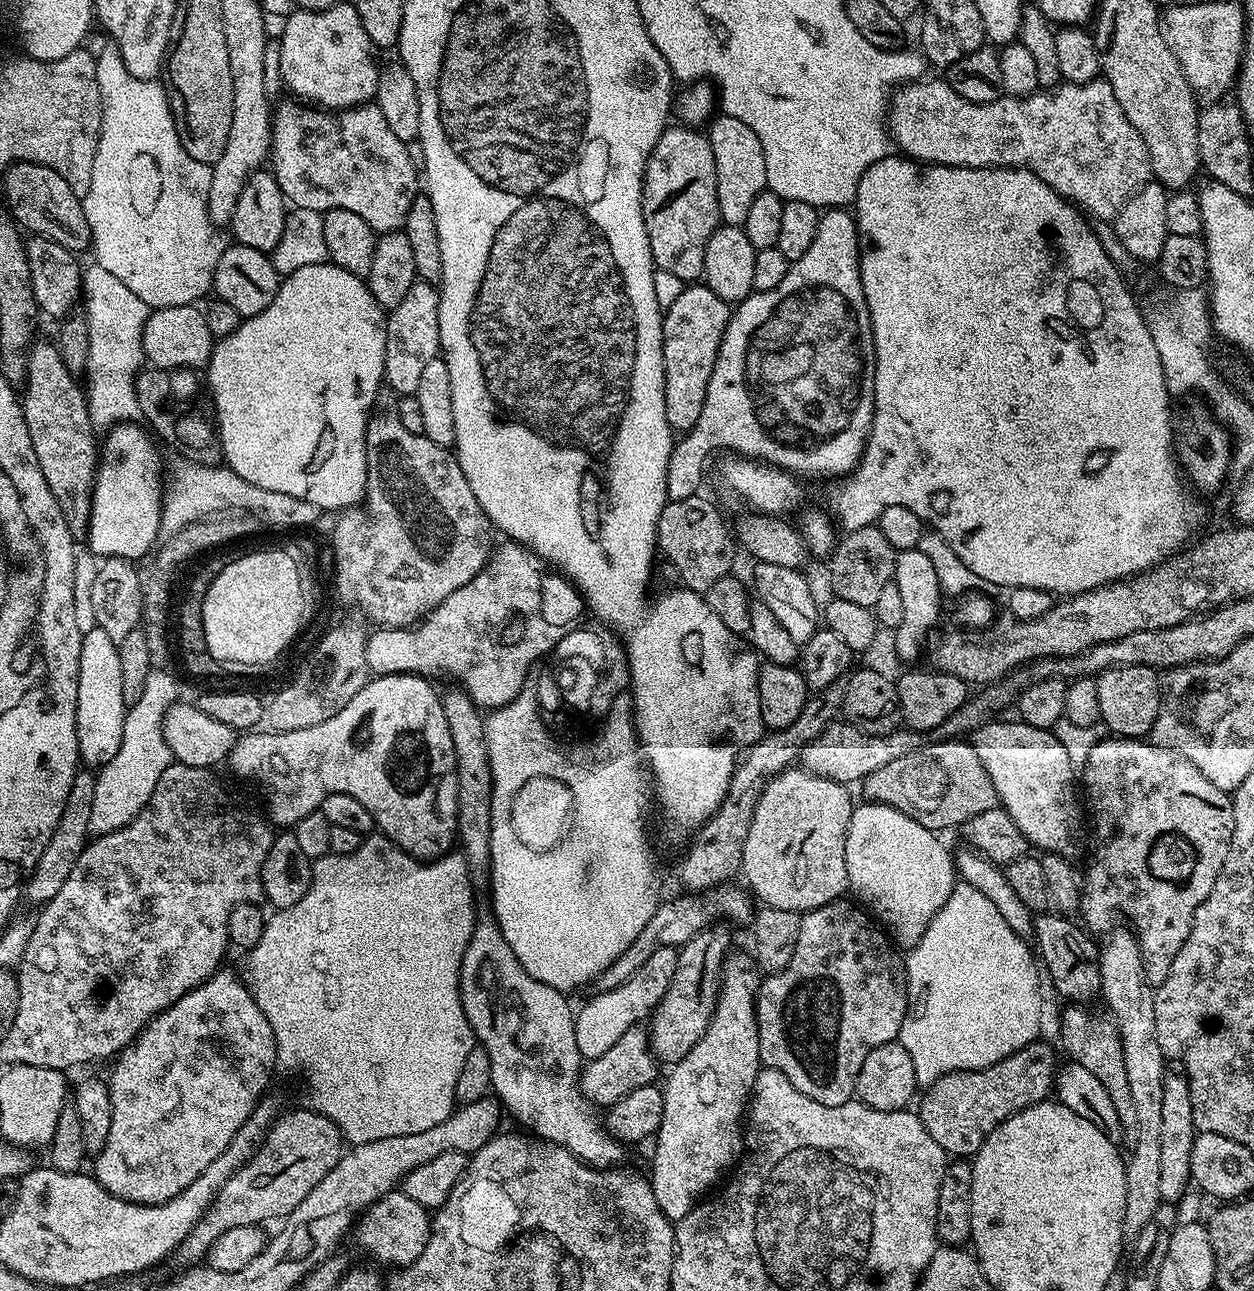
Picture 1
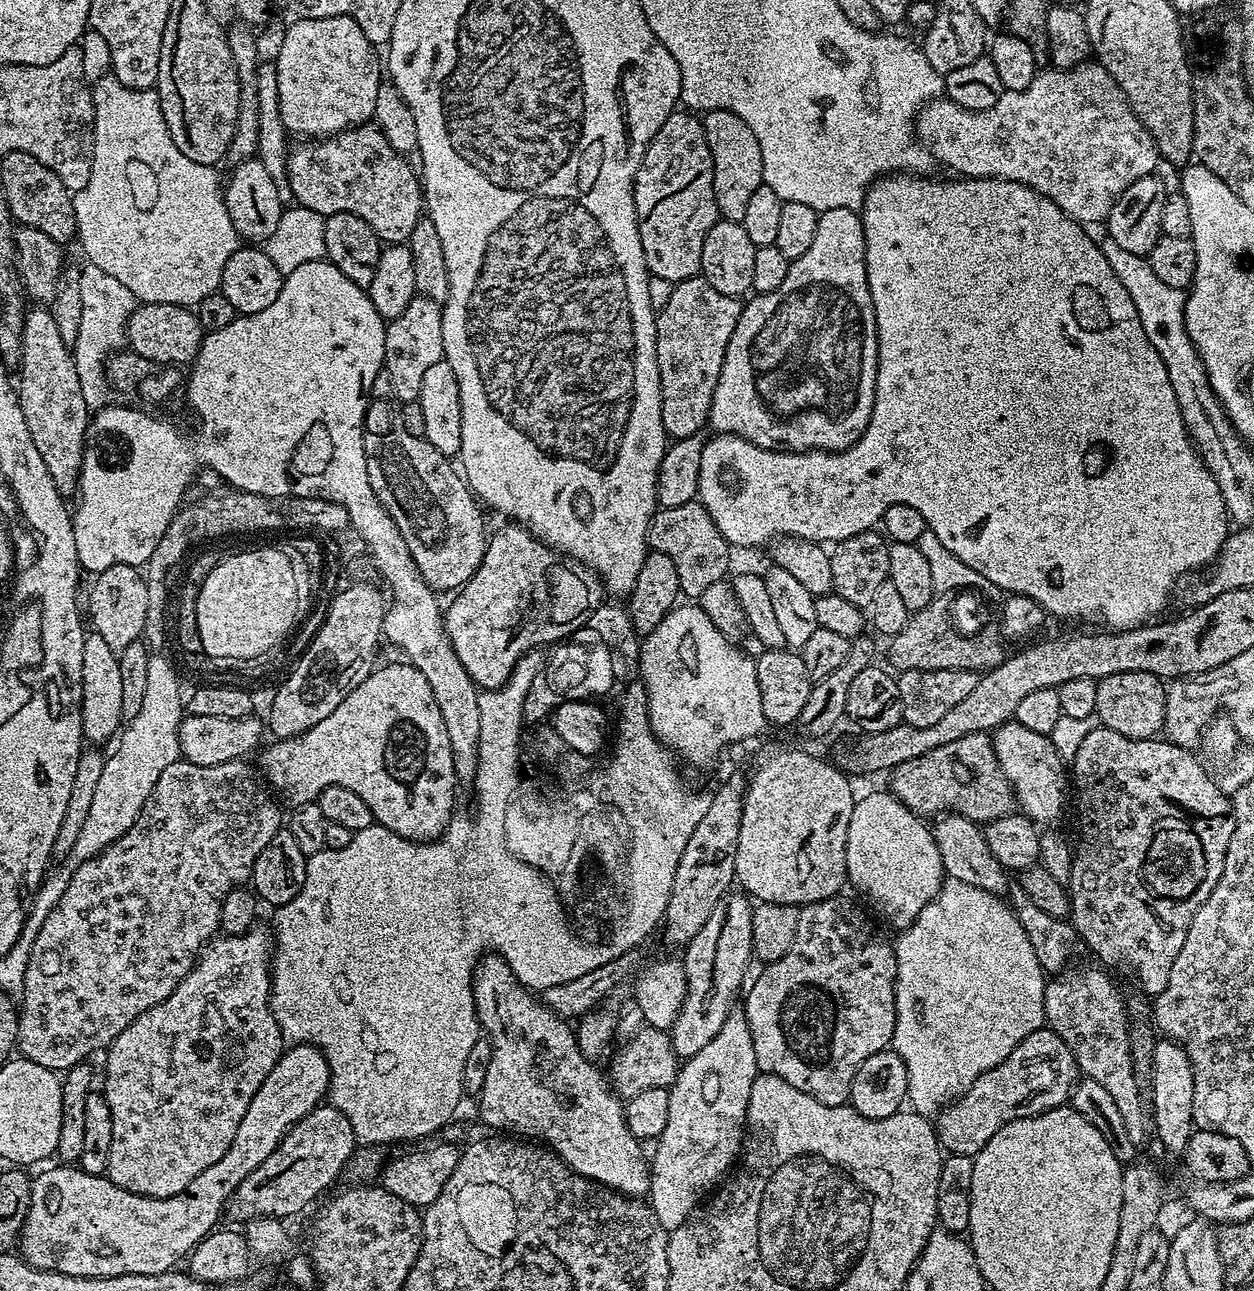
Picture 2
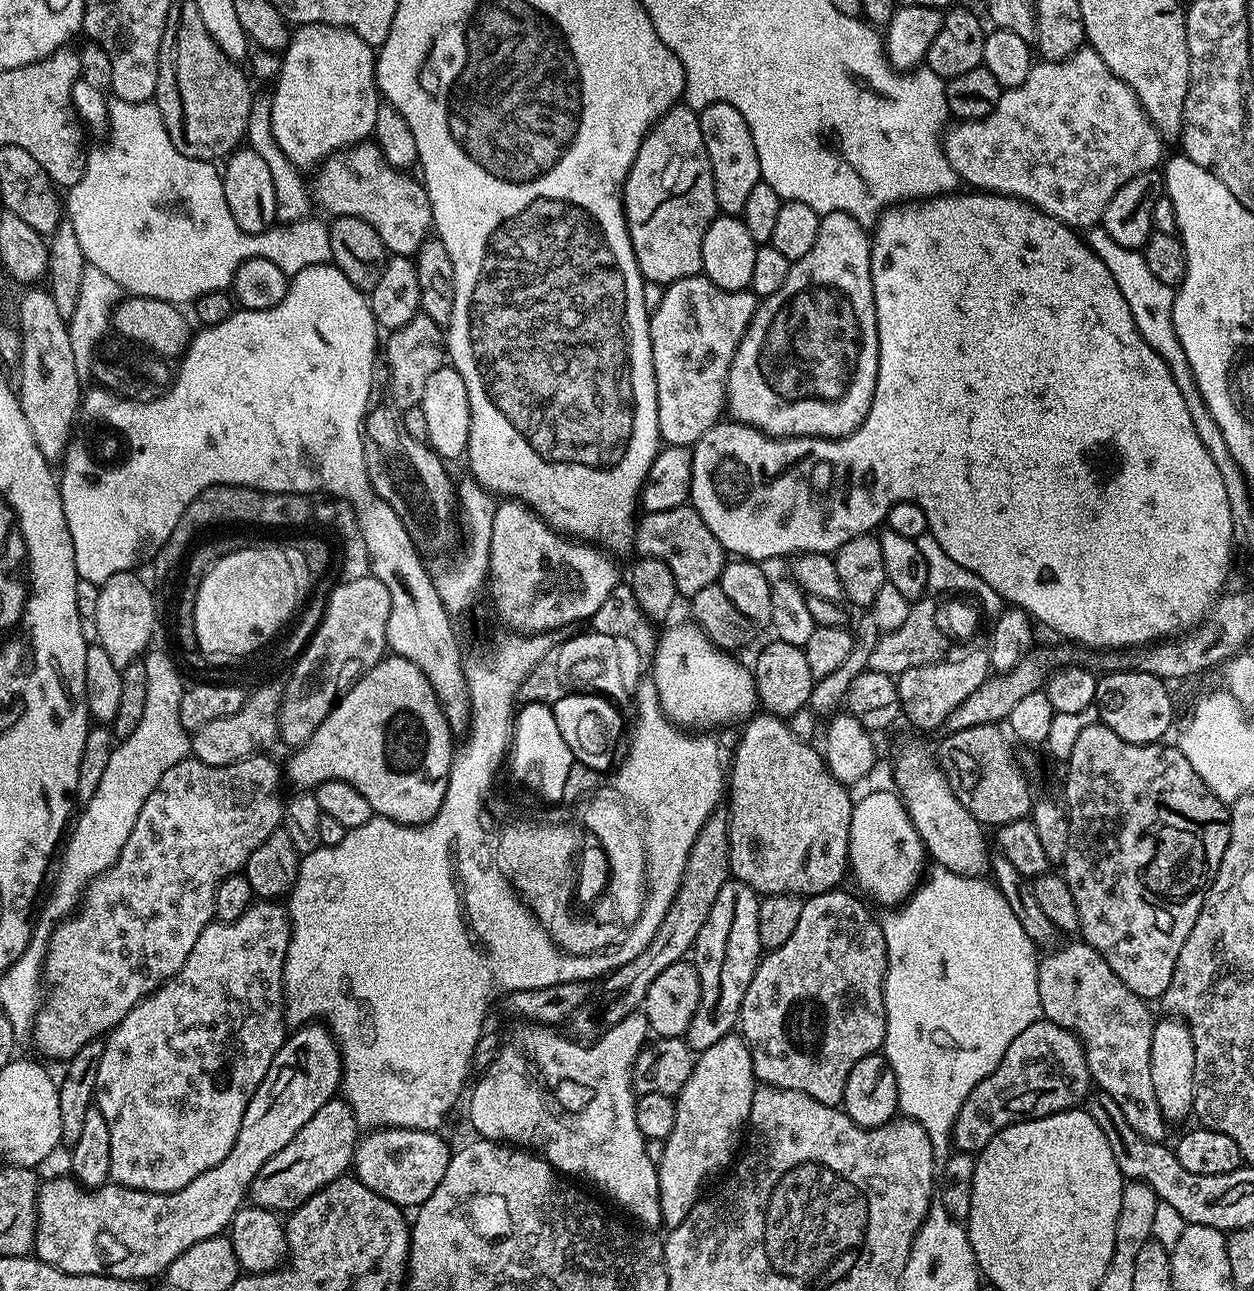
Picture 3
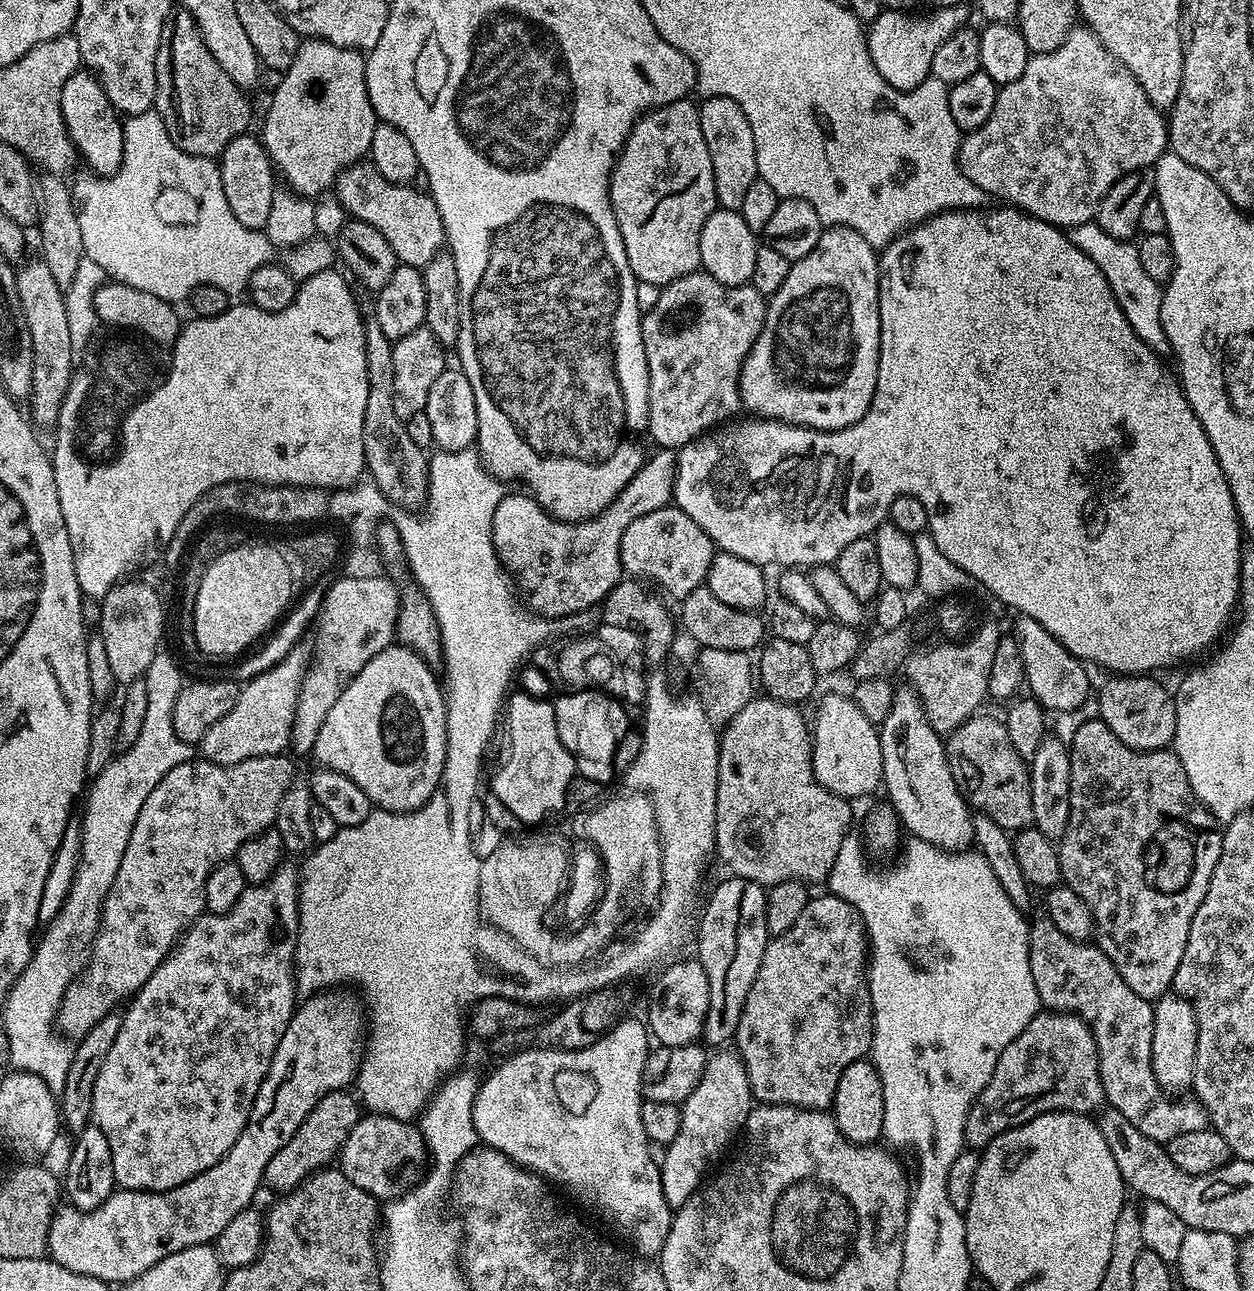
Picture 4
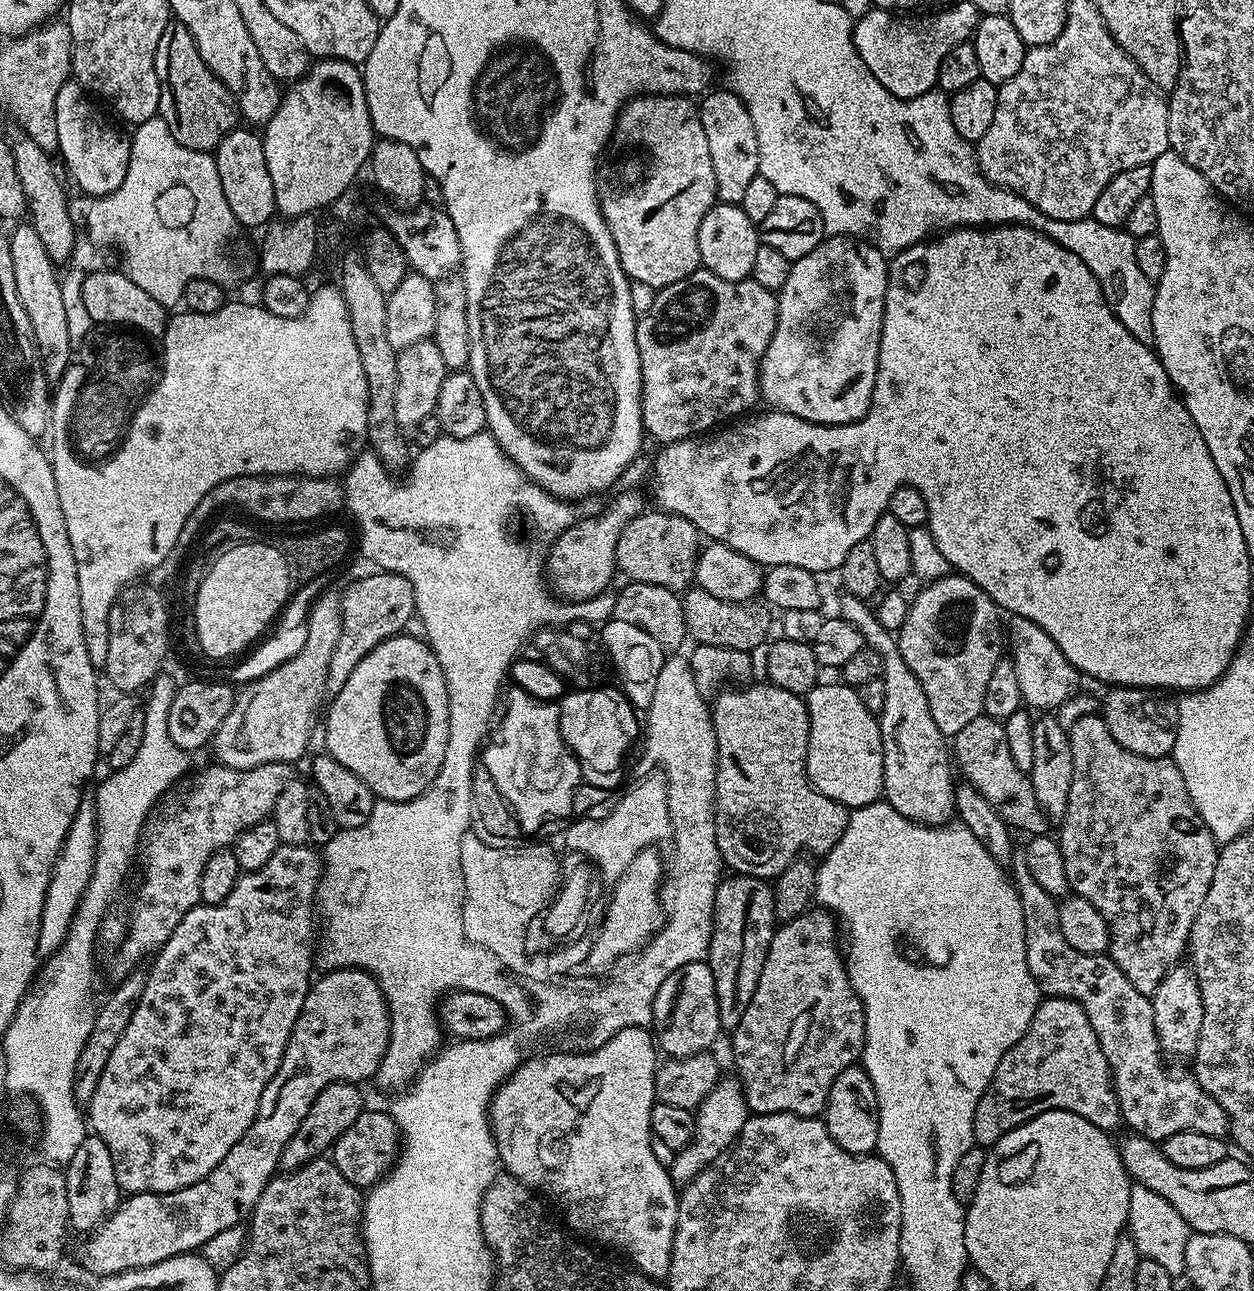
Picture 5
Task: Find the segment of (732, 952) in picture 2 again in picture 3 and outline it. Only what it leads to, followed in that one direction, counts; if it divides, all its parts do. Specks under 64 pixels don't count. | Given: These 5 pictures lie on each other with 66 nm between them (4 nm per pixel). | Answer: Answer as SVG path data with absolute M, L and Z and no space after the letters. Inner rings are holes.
M729 878L720 889L702 930L690 951L690 960L700 979L700 997L686 1033L688 1045L699 1054L722 1038L733 1035L740 1023L742 998L762 959L758 938L758 906L761 897L749 884Z

